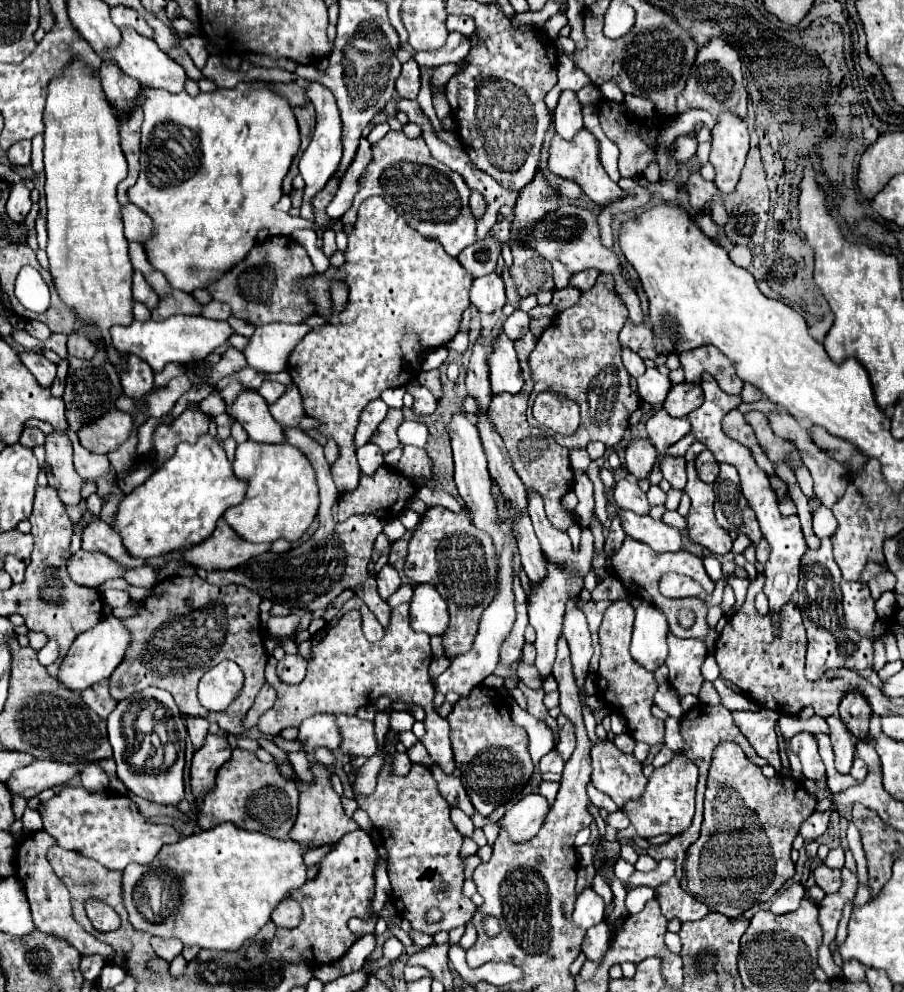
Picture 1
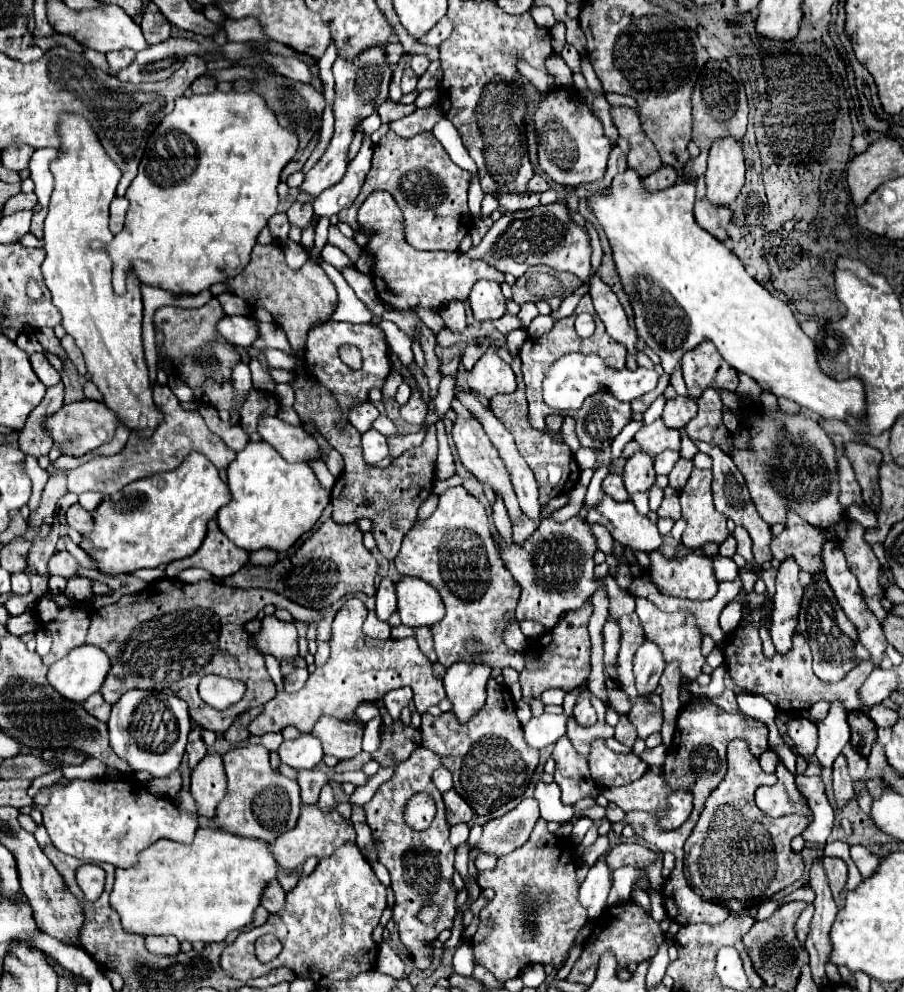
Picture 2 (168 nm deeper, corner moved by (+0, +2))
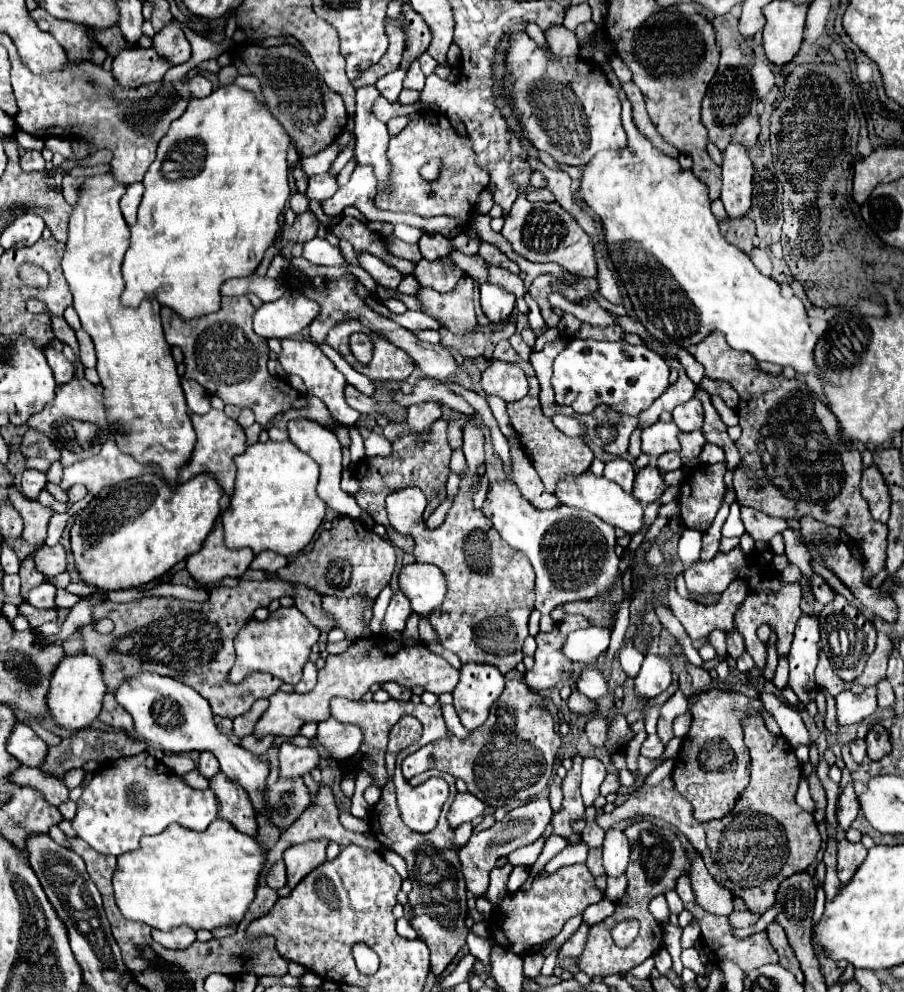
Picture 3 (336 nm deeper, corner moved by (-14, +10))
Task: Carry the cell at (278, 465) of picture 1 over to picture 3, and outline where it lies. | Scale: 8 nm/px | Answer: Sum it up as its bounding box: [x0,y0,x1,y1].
[223,439,325,555]

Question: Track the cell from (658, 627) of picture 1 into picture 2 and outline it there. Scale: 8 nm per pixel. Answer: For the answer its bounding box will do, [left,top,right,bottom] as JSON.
[633,641,665,695]

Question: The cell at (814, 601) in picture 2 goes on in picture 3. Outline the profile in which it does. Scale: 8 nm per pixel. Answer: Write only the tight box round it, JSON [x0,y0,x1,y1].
[819,595,877,681]

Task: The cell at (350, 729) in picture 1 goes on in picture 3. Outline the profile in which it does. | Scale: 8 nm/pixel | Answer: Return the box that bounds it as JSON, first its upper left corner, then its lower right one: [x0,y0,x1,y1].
[317,717,363,761]

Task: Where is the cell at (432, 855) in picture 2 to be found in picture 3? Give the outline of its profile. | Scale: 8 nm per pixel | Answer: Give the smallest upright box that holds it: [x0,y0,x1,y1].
[369,769,469,975]

